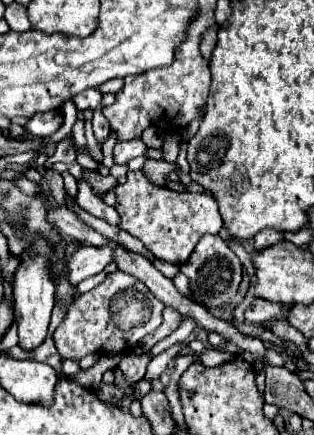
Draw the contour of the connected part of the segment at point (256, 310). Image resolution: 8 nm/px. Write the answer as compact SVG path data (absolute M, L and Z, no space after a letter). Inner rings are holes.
M255 296L253 302L245 310L245 320L255 324L265 324L271 320L279 320L285 316L285 306L279 302L269 302L265 298Z

